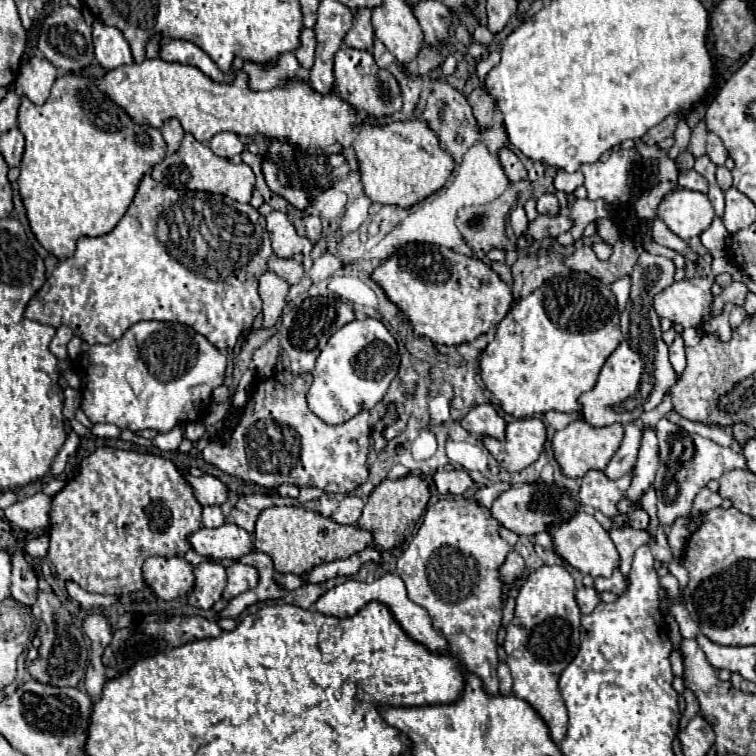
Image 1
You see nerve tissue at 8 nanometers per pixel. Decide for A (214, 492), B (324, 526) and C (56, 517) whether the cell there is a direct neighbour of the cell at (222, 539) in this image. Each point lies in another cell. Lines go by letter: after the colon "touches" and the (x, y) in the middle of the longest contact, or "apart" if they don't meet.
A: apart
B: touches (252, 541)
C: touches (190, 534)

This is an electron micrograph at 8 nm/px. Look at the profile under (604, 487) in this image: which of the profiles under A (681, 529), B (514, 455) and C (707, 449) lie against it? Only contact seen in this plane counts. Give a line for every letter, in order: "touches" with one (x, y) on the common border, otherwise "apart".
A: apart
B: apart
C: apart

